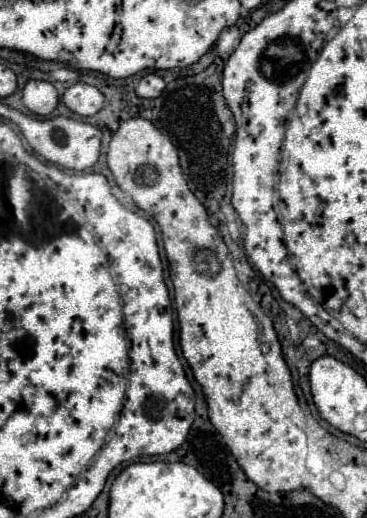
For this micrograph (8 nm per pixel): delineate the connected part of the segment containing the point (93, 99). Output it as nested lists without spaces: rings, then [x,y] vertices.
[[[77,82],[65,90],[63,102],[77,116],[93,116],[103,108],[105,96],[95,86]]]

